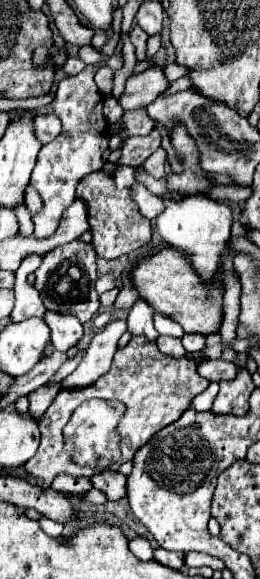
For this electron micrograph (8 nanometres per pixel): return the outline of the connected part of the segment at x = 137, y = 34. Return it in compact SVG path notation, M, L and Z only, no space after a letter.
M134 25L132 31L130 31L130 41L132 41L132 45L136 47L136 59L142 61L142 59L146 57L146 41L148 41L146 31L142 31L142 27Z

